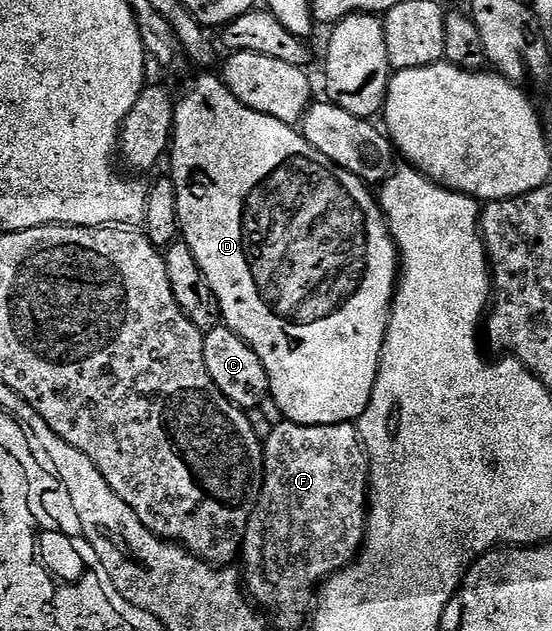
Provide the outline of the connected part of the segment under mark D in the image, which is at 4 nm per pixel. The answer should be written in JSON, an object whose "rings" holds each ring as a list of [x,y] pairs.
{"rings":[[[212,72],[201,74],[204,75],[193,84],[188,95],[176,102],[176,125],[170,147],[170,177],[178,196],[182,240],[188,245],[190,252],[194,252],[198,268],[202,268],[218,300],[223,325],[242,336],[242,340],[246,340],[246,344],[250,344],[250,348],[258,352],[258,360],[262,360],[268,373],[271,401],[276,401],[277,408],[284,413],[281,415],[287,421],[303,426],[355,423],[366,412],[370,396],[374,392],[388,321],[392,315],[392,299],[396,297],[398,271],[401,269],[396,241],[392,239],[384,211],[380,209],[373,191],[372,194],[368,191],[371,189],[361,178],[346,172],[346,168],[338,168],[334,160],[326,160],[326,156],[322,156],[318,148],[310,145],[296,126],[287,126],[282,124],[282,120],[274,120],[270,116],[262,116],[262,112],[246,108],[246,104],[242,104],[230,93],[223,77],[216,75],[215,78]]]}

